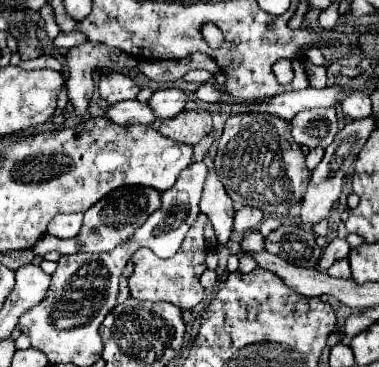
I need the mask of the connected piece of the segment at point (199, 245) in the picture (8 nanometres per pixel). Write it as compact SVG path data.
M199 215L197 221L191 225L187 237L183 239L179 251L169 259L161 259L155 253L151 253L149 249L139 249L133 255L135 271L129 277L129 289L131 289L133 299L167 301L167 303L173 303L181 309L193 309L197 303L201 303L203 287L199 285L199 277L207 269L205 267L207 249L205 249L205 237L203 237L205 223L207 223L207 217Z

